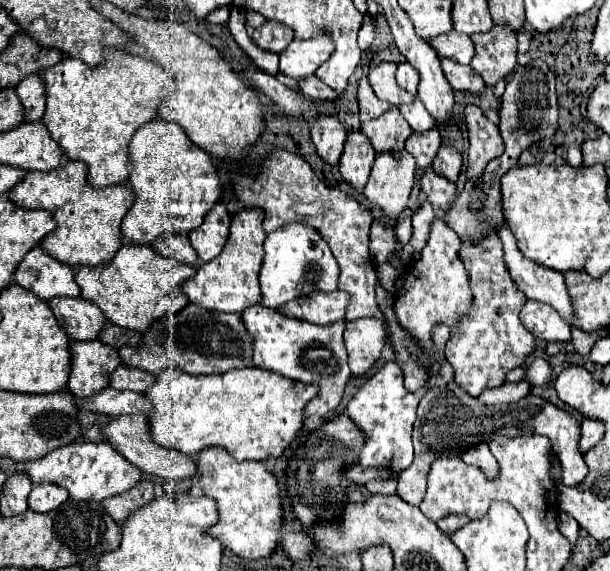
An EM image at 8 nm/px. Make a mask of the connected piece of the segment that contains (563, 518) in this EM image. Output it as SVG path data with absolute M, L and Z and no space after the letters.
M559 510L559 518L557 518L557 526L561 530L561 534L571 542L575 544L577 536L579 536L579 524L575 522L575 518L571 518L571 514Z

